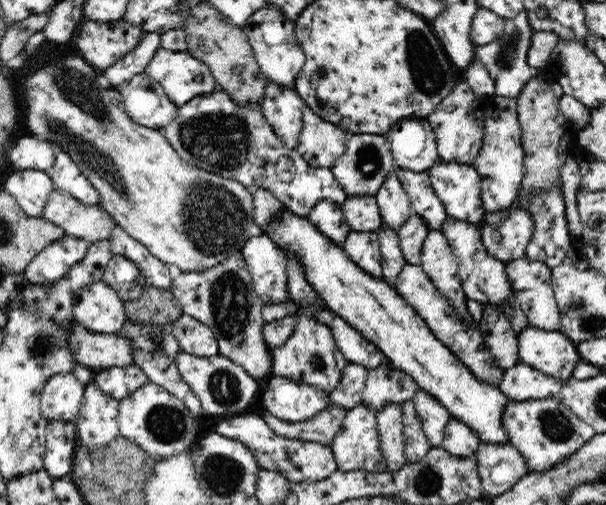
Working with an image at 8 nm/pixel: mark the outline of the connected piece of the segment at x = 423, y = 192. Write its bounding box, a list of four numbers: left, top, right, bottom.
[392,166,449,230]

